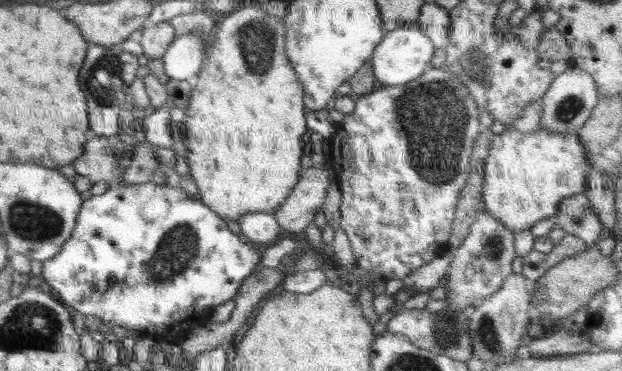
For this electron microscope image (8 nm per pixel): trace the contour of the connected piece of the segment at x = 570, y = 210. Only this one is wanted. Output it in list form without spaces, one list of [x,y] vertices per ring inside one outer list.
[[[576,193],[559,202],[559,209],[554,216],[564,232],[581,238],[594,247],[603,226],[599,216],[593,212],[585,193]]]

